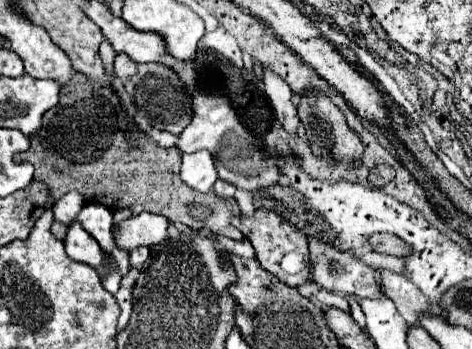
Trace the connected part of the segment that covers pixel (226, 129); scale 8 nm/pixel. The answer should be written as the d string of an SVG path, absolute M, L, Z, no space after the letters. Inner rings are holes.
M201 89L193 93L193 121L181 133L177 147L183 153L209 149L215 155L215 167L219 177L235 187L259 191L279 183L279 169L283 167L283 157L275 153L275 149L269 151L269 147L263 145L261 139L255 137L241 123L227 95L211 95Z

